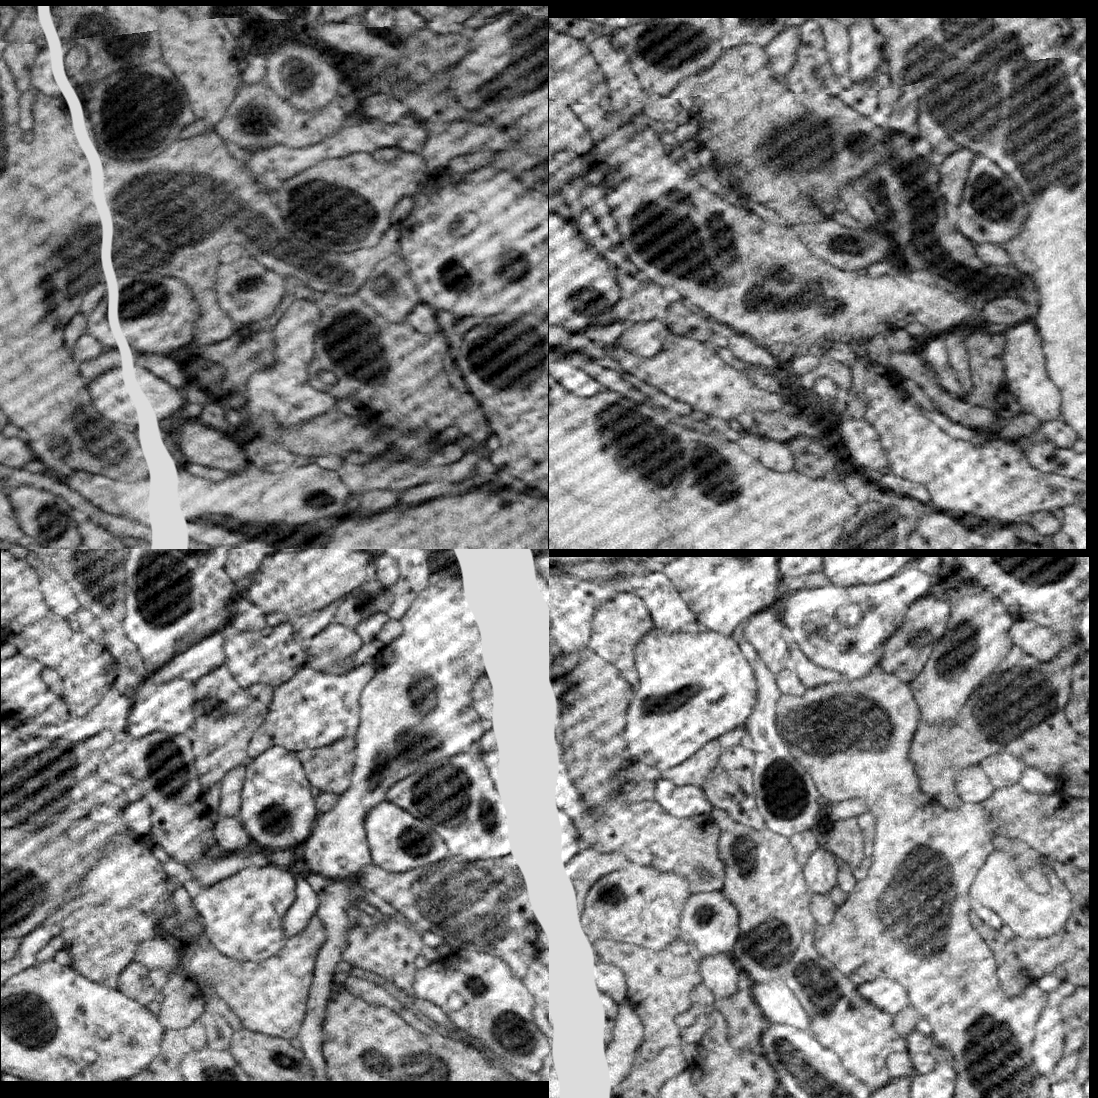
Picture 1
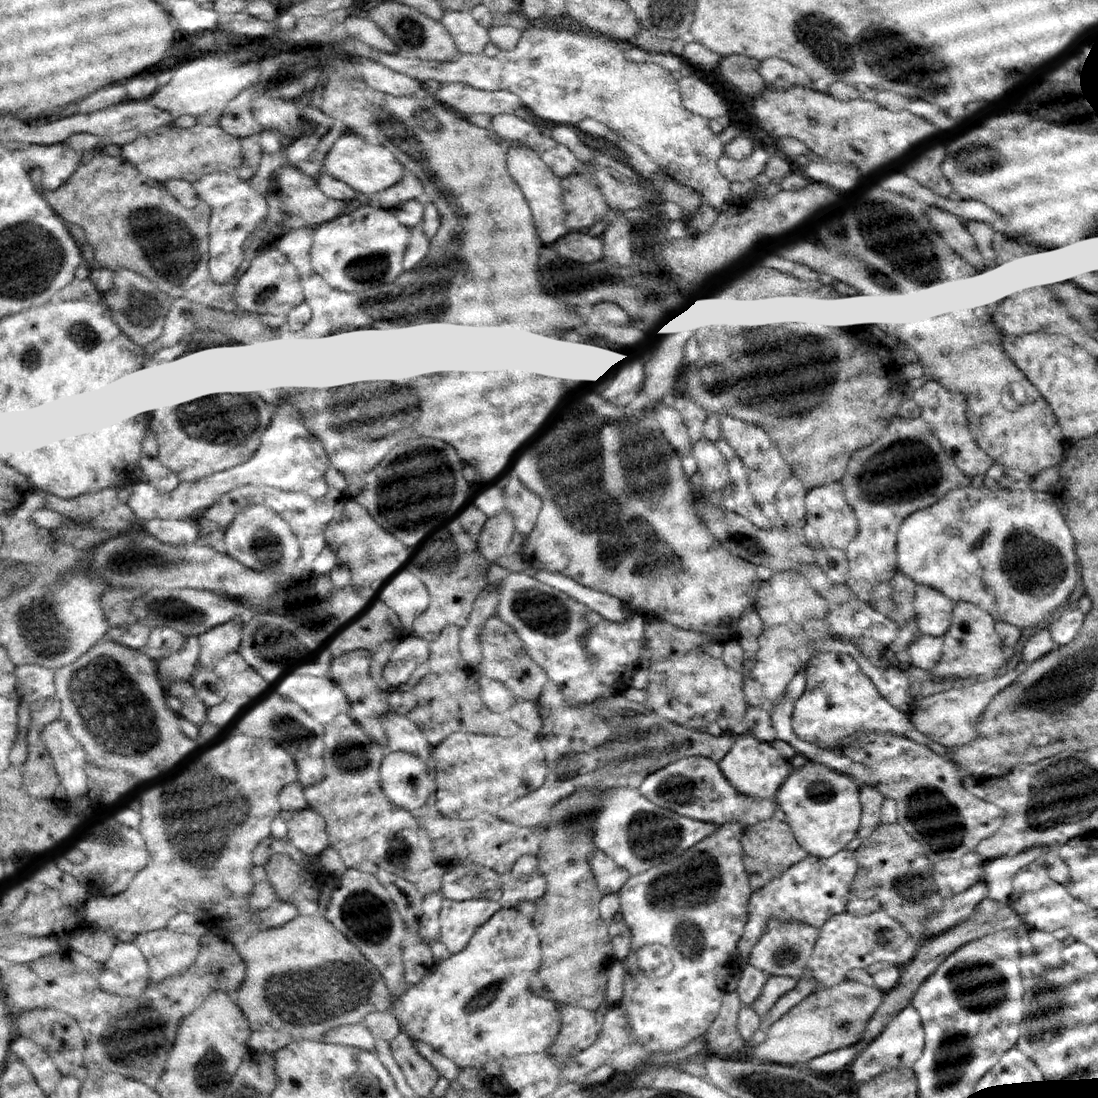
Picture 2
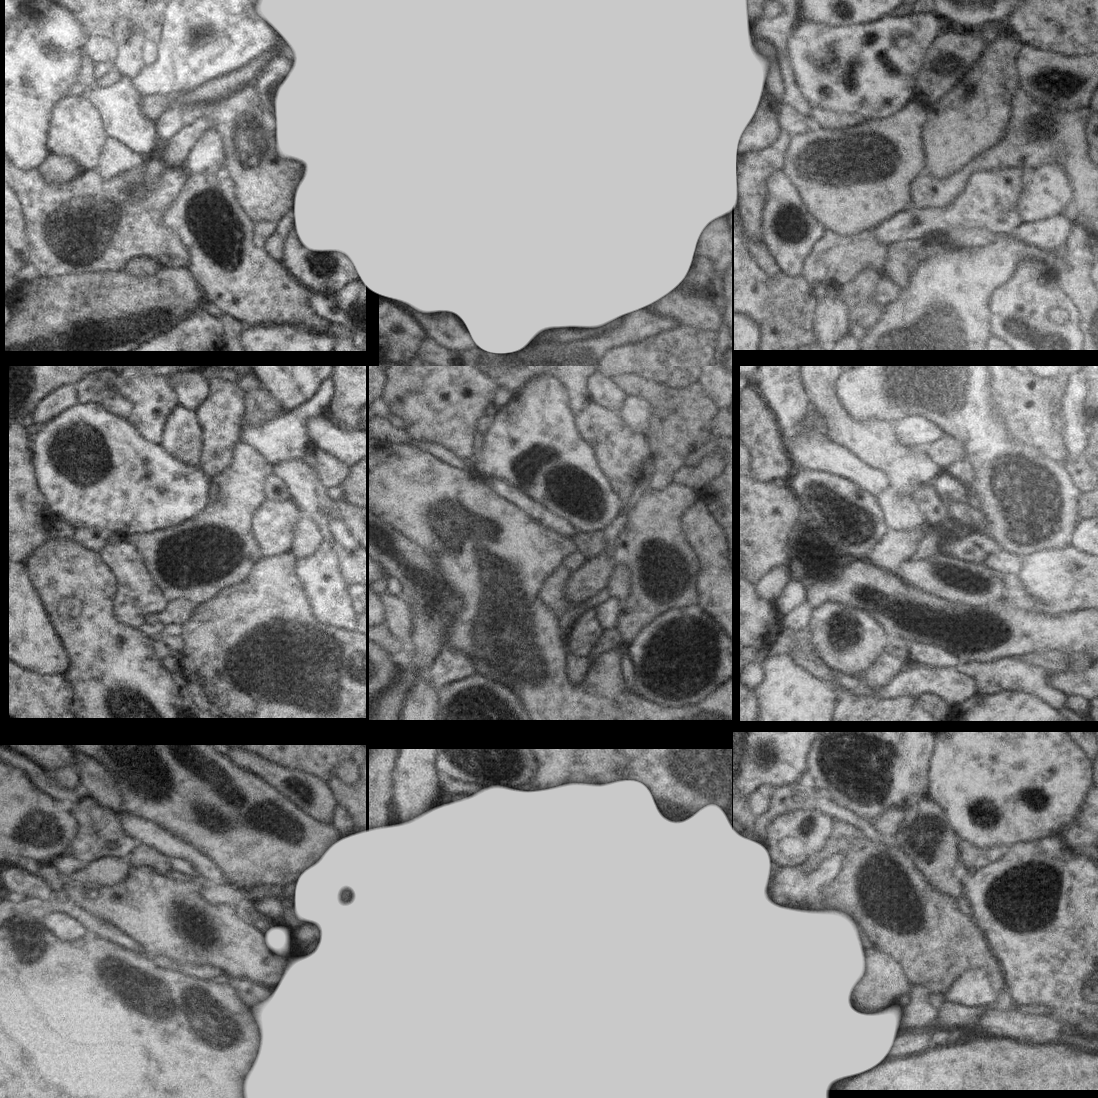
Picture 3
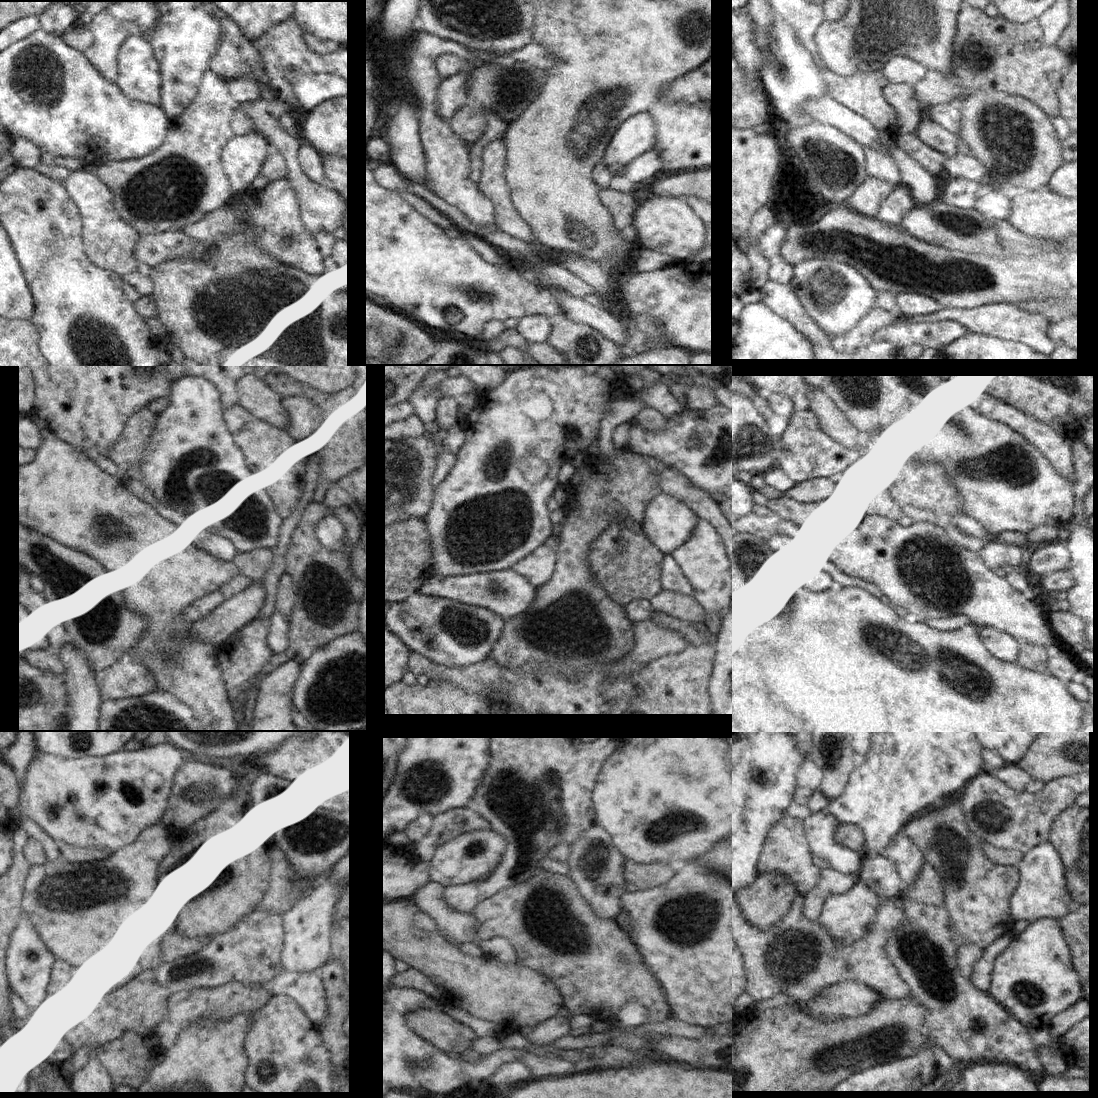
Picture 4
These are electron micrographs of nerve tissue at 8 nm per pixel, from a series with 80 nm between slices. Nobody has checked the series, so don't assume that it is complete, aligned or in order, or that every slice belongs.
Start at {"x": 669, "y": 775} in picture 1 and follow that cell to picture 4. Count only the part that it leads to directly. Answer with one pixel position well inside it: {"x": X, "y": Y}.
{"x": 703, "y": 559}

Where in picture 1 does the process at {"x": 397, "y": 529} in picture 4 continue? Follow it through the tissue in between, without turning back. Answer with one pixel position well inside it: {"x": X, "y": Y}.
{"x": 330, "y": 769}

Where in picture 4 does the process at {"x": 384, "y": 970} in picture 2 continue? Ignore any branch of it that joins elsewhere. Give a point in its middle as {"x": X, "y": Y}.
{"x": 28, "y": 964}

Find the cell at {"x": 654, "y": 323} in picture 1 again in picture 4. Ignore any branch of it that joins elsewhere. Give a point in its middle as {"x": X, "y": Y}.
{"x": 811, "y": 491}

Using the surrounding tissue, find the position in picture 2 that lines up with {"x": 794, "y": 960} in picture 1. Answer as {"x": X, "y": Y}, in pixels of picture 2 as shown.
{"x": 321, "y": 747}

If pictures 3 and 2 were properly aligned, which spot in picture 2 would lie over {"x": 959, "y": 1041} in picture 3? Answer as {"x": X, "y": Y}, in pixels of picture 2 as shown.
{"x": 60, "y": 105}

